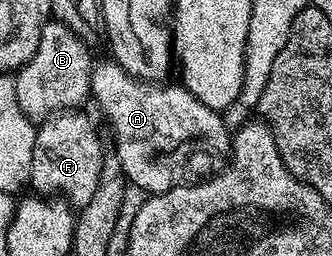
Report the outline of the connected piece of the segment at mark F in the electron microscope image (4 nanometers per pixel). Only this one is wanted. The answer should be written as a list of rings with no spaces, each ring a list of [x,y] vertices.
[[[85,111],[55,113],[40,122],[31,159],[31,185],[41,195],[56,195],[80,207],[88,203],[99,187],[99,171],[105,166],[106,150],[101,150],[101,137]]]

